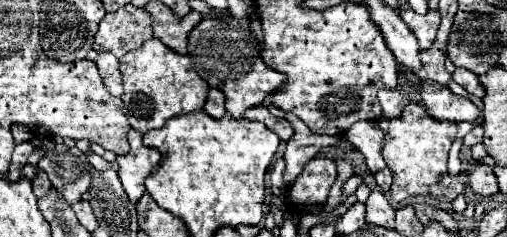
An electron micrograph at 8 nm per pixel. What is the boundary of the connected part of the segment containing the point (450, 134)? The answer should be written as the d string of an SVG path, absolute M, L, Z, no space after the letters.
M407 104L401 118L389 122L389 132L383 142L383 158L387 168L393 172L393 184L389 198L403 202L409 196L433 196L439 200L453 202L465 192L465 176L451 176L447 170L447 154L457 138L457 124L439 122L425 114L419 104Z

